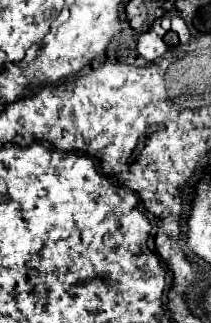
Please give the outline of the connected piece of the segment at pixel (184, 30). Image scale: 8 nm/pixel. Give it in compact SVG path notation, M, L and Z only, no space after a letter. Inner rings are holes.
M178 16L171 17L170 21L171 30L174 30L177 33L180 43L187 43L190 39L191 34L185 21Z

